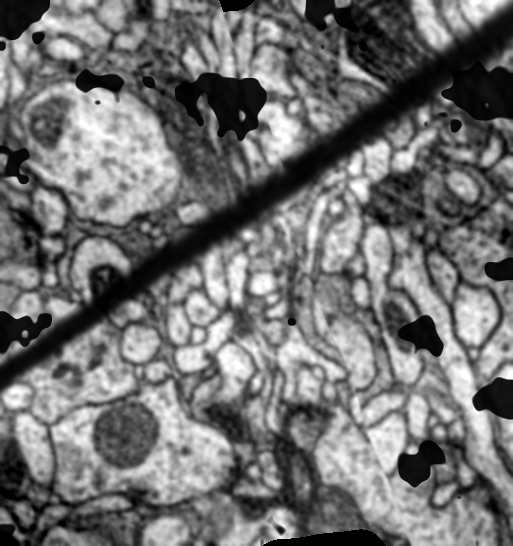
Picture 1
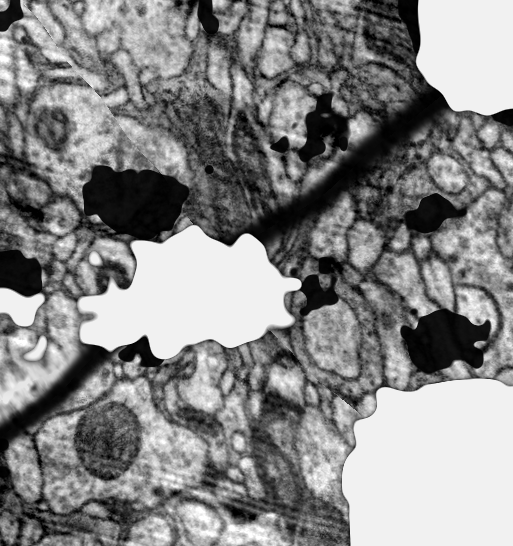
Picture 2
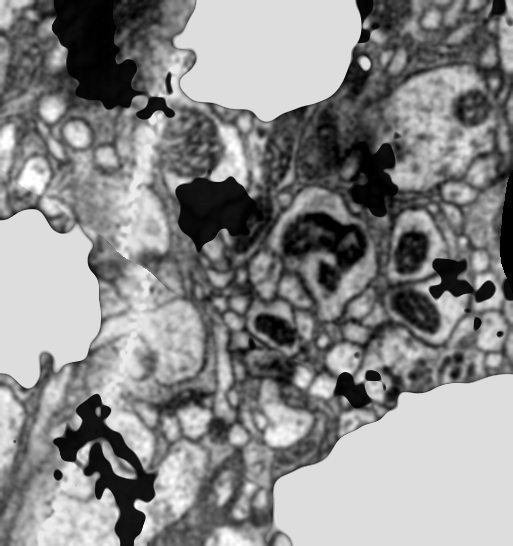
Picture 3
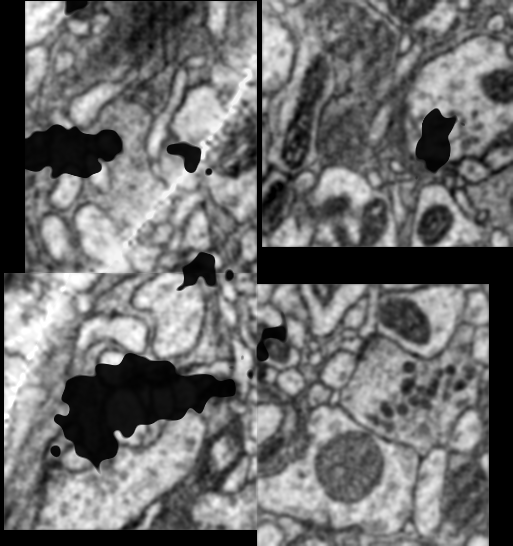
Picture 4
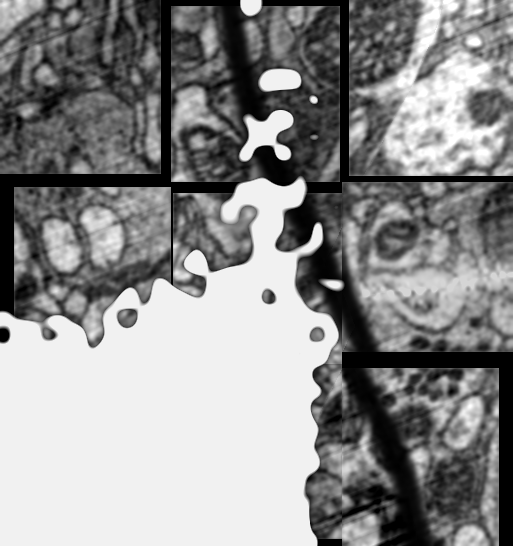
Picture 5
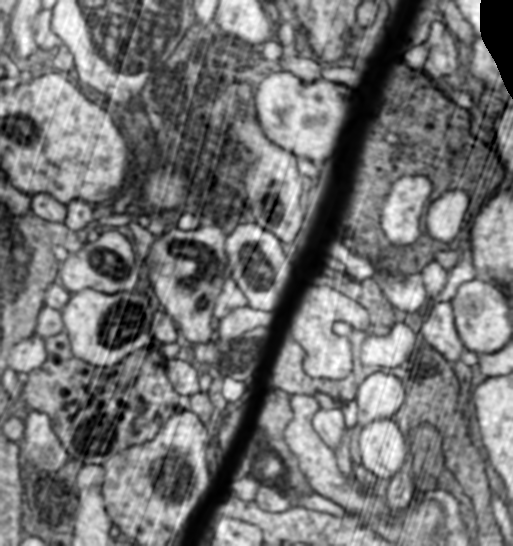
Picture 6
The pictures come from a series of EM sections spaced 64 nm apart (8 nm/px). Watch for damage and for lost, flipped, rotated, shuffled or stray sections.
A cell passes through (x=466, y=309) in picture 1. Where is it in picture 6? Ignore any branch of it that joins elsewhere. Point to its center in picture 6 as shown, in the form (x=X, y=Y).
(x=484, y=323)

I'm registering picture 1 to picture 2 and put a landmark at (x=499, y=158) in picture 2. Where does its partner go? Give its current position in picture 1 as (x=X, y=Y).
(x=511, y=167)

